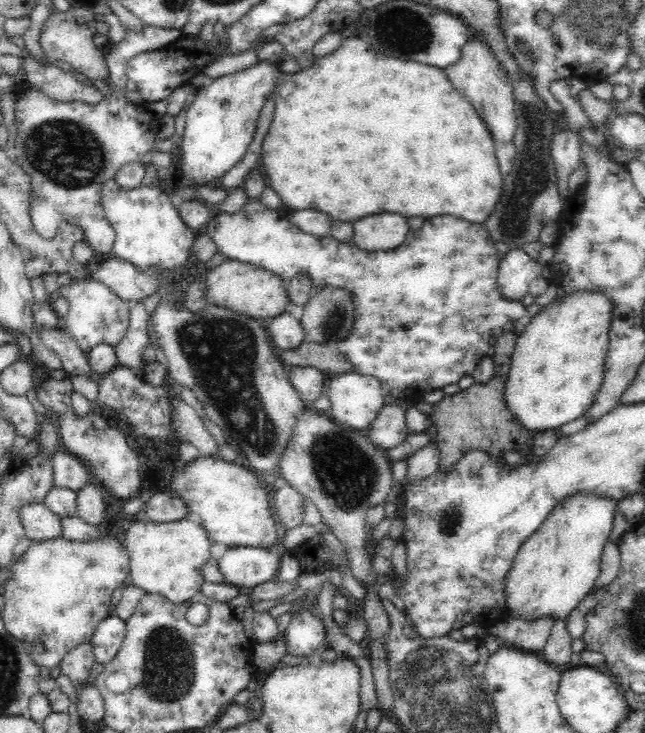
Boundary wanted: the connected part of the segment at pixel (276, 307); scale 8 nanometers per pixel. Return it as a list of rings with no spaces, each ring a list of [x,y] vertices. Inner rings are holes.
[[[230,258],[221,259],[221,263],[208,268],[206,279],[206,300],[208,304],[230,308],[241,312],[245,316],[263,320],[276,318],[284,313],[288,306],[287,282],[282,277],[254,265],[238,262]]]

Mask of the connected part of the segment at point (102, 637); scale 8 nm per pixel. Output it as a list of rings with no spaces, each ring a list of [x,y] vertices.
[[[110,615],[98,624],[91,636],[92,650],[96,662],[105,665],[114,660],[126,636],[126,621],[118,615]]]

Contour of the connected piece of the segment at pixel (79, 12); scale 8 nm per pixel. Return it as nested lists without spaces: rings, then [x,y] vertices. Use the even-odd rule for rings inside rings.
[[[88,6],[71,7],[68,12],[54,12],[49,14],[47,21],[42,24],[40,30],[40,47],[46,56],[57,61],[62,60],[71,64],[77,72],[81,72],[89,79],[102,80],[106,82],[110,78],[110,71],[106,65],[106,59],[102,55],[102,49],[94,45],[96,31],[96,20],[94,12]]]

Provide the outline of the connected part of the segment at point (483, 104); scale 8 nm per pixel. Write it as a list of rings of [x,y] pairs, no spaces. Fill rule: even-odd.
[[[469,40],[462,47],[461,58],[443,71],[453,87],[476,109],[494,137],[494,142],[510,147],[518,125],[514,112],[513,88],[489,46],[484,41]]]

